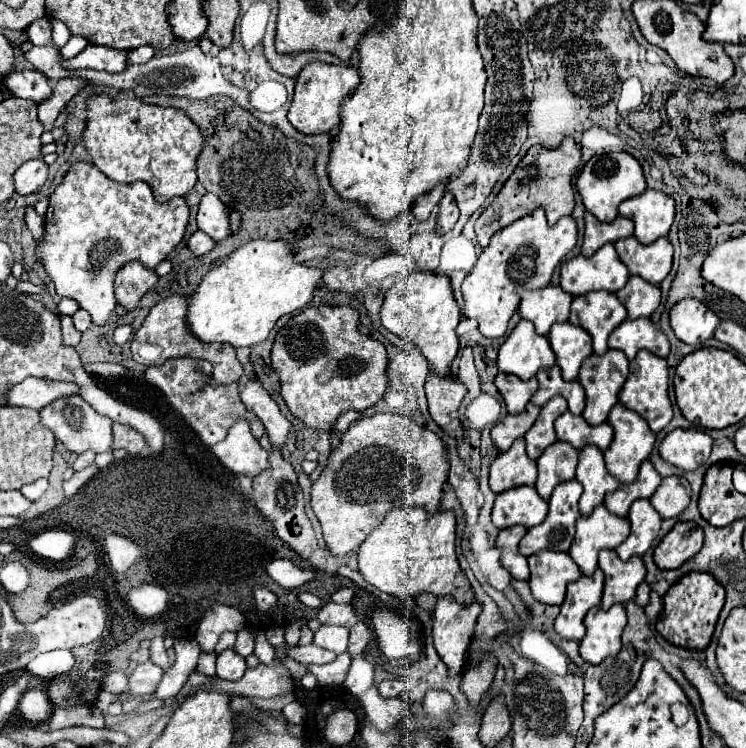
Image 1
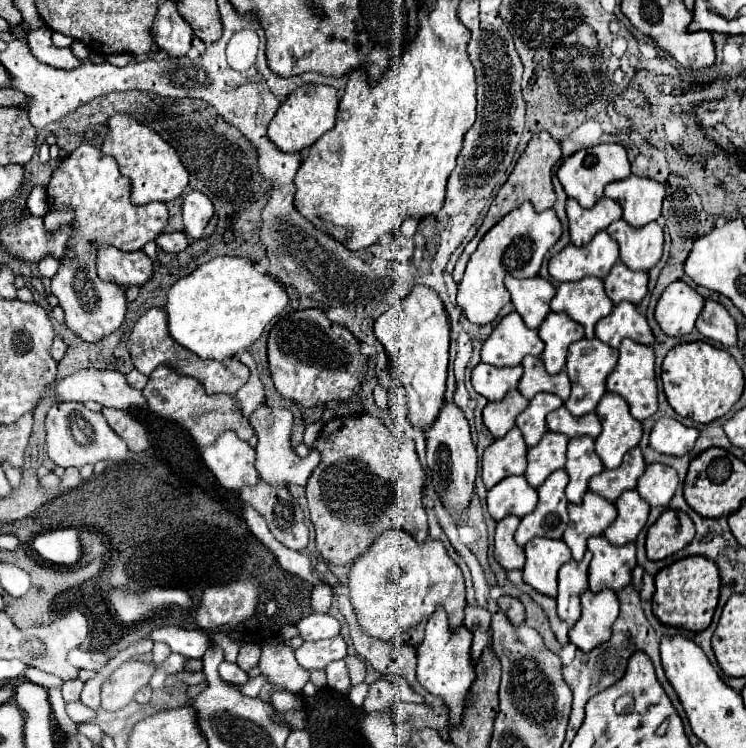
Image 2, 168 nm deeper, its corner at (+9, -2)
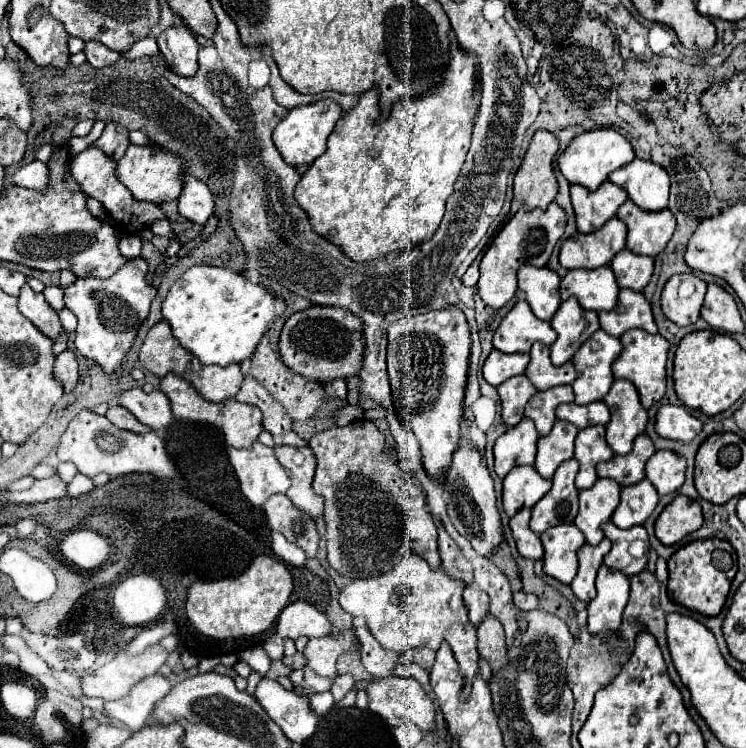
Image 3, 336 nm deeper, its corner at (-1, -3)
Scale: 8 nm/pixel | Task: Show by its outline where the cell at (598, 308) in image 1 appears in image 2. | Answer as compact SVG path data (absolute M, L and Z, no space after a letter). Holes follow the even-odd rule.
M581 279L581 283L561 283L551 309L581 323L585 339L593 339L597 321L613 311L613 301L605 295L601 279Z

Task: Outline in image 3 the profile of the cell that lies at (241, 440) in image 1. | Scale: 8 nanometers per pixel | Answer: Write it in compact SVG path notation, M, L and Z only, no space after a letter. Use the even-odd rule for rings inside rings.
M255 442L253 448L229 448L227 454L239 478L241 492L253 506L263 506L269 496L287 492L287 472L275 458L273 448Z

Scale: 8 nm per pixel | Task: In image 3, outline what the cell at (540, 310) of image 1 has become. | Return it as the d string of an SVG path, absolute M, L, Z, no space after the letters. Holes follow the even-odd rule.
M523 264L519 268L519 288L525 292L525 300L531 304L533 312L541 320L551 320L557 312L559 298L559 274L549 268L531 268Z

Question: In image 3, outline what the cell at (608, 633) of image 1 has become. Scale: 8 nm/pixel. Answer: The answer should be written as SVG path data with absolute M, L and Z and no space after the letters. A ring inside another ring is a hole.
M603 564L597 574L597 596L587 606L589 630L591 632L601 632L605 628L617 630L627 600L629 600L629 578L615 570L609 570Z

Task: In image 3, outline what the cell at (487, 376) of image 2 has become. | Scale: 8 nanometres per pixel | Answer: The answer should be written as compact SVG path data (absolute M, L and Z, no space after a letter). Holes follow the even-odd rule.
M491 350L483 364L483 376L491 386L499 386L511 376L523 374L529 364L529 354L505 354L499 350Z

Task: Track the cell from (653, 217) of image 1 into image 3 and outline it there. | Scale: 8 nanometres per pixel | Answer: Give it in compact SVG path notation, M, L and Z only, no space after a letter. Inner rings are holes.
M635 158L631 164L611 172L609 180L629 194L629 198L643 210L659 212L667 208L669 176L661 164Z

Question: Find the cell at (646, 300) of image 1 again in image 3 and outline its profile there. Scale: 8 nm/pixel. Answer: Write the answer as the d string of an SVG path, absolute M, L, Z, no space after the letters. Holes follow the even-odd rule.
M625 248L623 252L619 252L619 256L615 256L615 260L611 260L611 270L615 272L617 284L621 288L631 288L641 292L651 280L653 258L639 256L629 248Z

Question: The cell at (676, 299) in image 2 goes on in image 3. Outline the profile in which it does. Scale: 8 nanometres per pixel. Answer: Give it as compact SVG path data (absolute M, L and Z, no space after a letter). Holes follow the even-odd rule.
M679 274L667 280L661 292L663 314L677 326L689 326L699 320L707 284L695 274Z

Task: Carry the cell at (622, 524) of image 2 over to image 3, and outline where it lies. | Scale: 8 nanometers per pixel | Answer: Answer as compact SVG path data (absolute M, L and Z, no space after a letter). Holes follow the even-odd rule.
M643 478L639 484L635 484L635 488L621 488L621 502L613 512L611 520L619 528L643 524L655 510L657 500L659 496L655 492L655 486L647 478Z

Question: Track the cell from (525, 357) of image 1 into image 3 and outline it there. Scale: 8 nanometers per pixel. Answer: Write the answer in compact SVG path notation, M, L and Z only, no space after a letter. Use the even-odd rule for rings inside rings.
M519 300L493 334L493 346L505 354L529 352L535 340L551 346L555 330L549 322L539 320L525 300Z

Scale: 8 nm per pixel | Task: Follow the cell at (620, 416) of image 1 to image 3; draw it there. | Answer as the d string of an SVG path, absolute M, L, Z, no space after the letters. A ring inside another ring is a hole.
M615 380L611 390L607 392L607 396L603 396L603 402L609 406L611 410L611 420L607 422L607 444L611 446L611 450L615 454L627 454L633 448L633 440L635 436L645 432L645 424L647 424L647 410L641 406L639 402L639 394L637 388L627 382L627 380Z

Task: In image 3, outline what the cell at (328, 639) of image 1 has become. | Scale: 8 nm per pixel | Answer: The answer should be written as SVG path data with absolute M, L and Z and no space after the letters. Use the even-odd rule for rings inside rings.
M297 600L297 602L291 602L281 612L275 626L275 634L265 640L263 648L271 660L279 660L285 640L297 640L299 636L307 636L307 638L325 636L325 634L331 634L331 630L333 626L323 612L319 612L315 606L307 602Z

